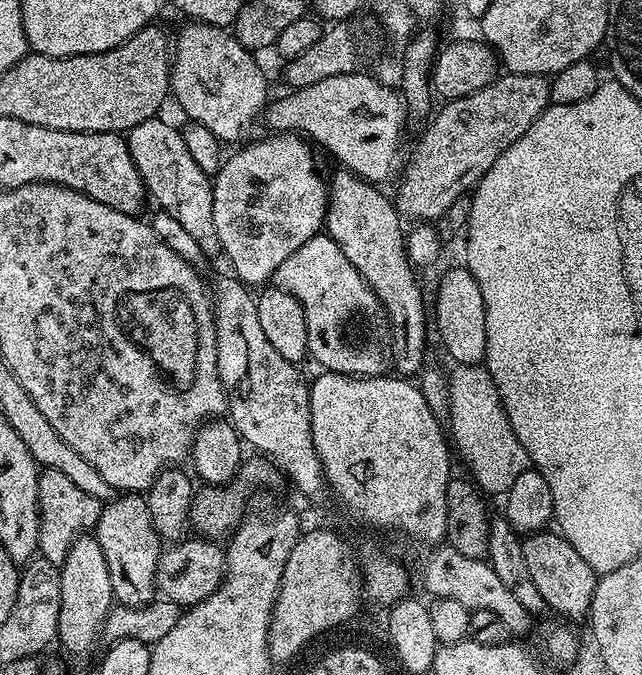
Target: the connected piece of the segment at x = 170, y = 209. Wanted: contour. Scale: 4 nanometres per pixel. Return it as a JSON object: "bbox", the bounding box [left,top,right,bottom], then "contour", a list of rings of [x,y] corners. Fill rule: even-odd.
{"bbox":[126,119,222,257],"contour":[[[160,119],[142,122],[126,133],[130,158],[134,158],[134,166],[138,166],[147,195],[160,203],[157,204],[159,211],[170,214],[170,218],[178,218],[178,223],[193,236],[194,242],[198,242],[205,257],[220,256],[222,249],[218,230],[214,230],[214,198],[209,173],[203,172],[198,162],[190,158],[183,131]]]}

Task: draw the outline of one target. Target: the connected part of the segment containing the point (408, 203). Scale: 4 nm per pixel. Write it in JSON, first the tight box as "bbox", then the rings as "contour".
{"bbox":[394,74,550,222],"contour":[[[504,74],[492,84],[488,84],[482,90],[472,92],[457,100],[447,101],[440,113],[437,111],[431,117],[432,125],[420,136],[420,142],[412,156],[407,159],[406,165],[399,177],[400,189],[394,195],[394,203],[397,212],[405,221],[411,222],[436,222],[440,216],[446,214],[446,210],[453,206],[454,202],[463,196],[468,196],[479,184],[480,179],[494,166],[494,162],[522,134],[534,126],[534,122],[550,104],[550,84],[544,76],[517,76]]]}

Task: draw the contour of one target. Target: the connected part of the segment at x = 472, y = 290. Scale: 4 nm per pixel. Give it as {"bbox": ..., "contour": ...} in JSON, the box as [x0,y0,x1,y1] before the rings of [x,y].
{"bbox":[434,267,486,365],"contour":[[[459,267],[450,269],[436,288],[434,332],[440,335],[445,350],[453,356],[456,364],[483,365],[486,354],[486,306],[482,302],[482,290],[478,290],[476,275],[467,267]]]}

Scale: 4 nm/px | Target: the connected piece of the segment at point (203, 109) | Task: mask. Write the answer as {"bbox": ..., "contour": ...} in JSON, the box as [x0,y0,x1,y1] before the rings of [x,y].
{"bbox":[171,22,270,141],"contour":[[[195,22],[185,25],[174,36],[171,95],[174,100],[176,96],[191,123],[206,126],[220,141],[247,141],[270,100],[264,72],[256,65],[257,57],[240,45],[228,28]]]}

